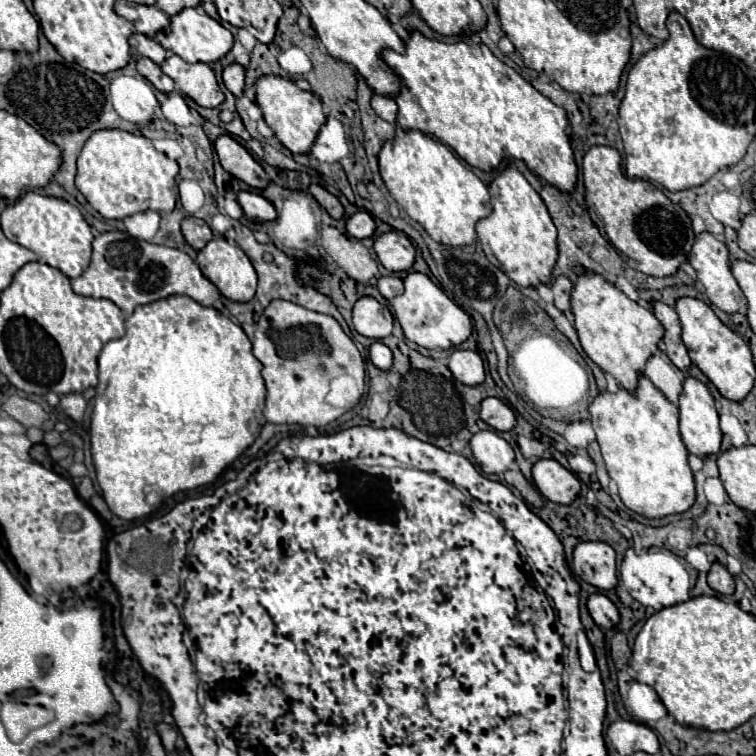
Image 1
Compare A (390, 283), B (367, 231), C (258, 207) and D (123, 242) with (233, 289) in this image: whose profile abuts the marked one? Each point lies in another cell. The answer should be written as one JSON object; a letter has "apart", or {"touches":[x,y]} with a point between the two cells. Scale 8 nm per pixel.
{"A":"apart","B":"apart","C":"apart","D":{"touches":[209,279]}}

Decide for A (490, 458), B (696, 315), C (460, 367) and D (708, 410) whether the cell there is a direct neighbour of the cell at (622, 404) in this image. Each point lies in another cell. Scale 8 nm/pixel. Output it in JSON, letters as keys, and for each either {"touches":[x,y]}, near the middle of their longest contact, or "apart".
{"A":"apart","B":"apart","C":"apart","D":{"touches":[679,431]}}

